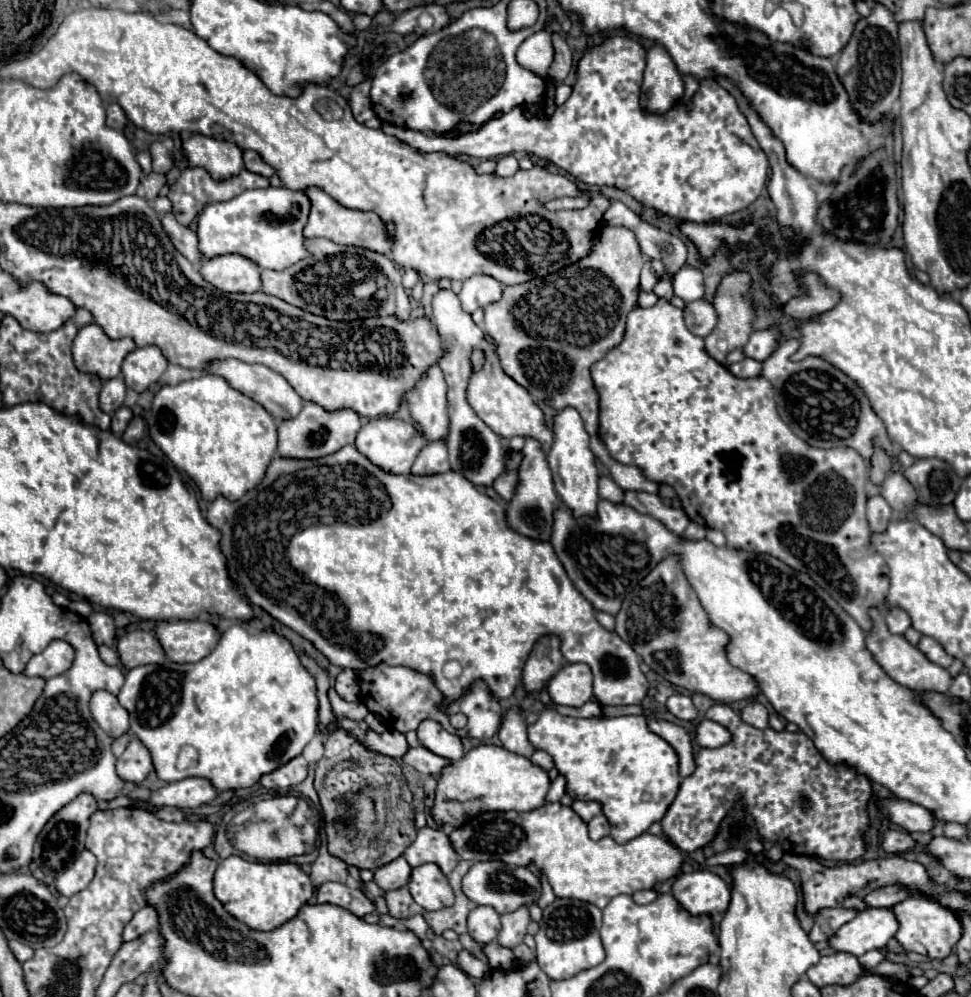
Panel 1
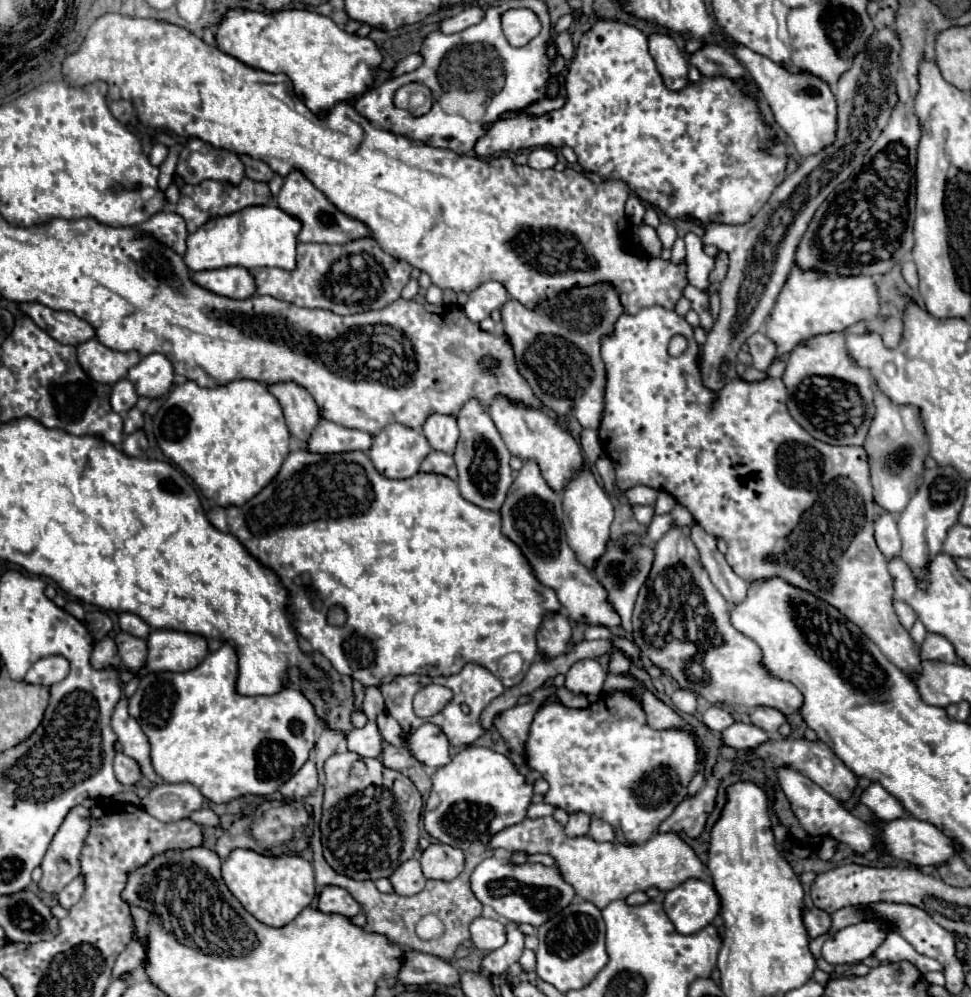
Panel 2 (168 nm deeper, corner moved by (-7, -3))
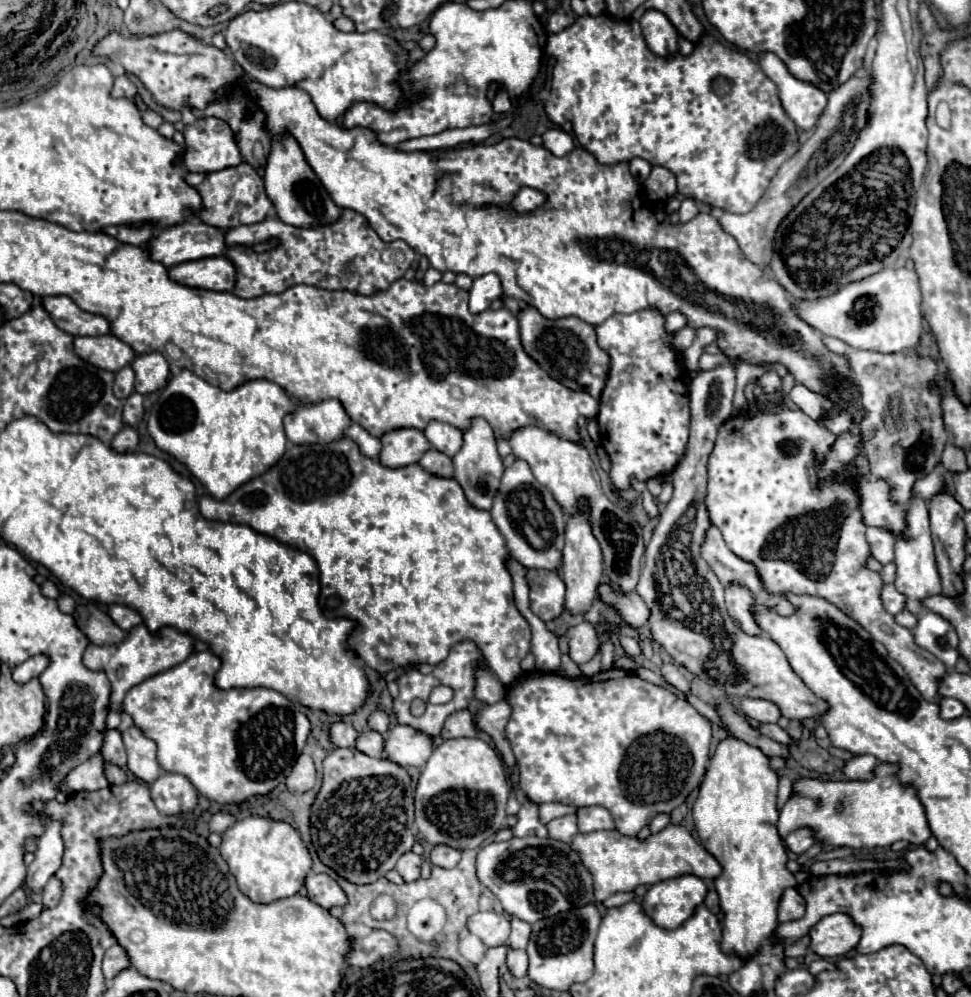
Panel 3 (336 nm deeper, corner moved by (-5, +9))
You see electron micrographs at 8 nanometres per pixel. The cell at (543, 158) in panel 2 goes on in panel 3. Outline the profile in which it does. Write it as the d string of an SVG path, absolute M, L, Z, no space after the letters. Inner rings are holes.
M547 130L543 134L543 146L555 156L565 156L575 148L575 138L565 130Z

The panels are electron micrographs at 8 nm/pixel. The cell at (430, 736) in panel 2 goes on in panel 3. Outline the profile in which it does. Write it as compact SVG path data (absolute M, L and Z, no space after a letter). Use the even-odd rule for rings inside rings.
M397 724L385 736L385 748L381 758L395 762L403 768L407 766L423 768L423 764L431 756L431 750L433 750L431 736L421 734L411 726Z

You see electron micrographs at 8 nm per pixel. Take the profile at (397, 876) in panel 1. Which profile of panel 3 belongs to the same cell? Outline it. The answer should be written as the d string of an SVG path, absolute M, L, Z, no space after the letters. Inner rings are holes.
M407 852L407 854L403 854L403 858L399 858L395 870L403 876L405 882L413 882L421 874L421 864L423 864L421 856L417 856L415 852Z

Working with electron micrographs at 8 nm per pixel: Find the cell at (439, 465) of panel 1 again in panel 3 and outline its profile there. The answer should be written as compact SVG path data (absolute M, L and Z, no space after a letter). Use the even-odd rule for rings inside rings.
M429 450L429 452L419 460L419 464L421 464L427 472L431 472L431 474L435 474L435 476L453 478L453 460L451 460L449 456L445 456L445 454L437 452L437 450Z

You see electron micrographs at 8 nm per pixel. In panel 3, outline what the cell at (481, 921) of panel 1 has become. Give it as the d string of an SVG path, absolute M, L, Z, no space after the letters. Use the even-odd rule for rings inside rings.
M493 910L473 914L467 922L467 928L471 934L481 938L481 942L489 948L503 946L509 938L509 932L511 932L511 926L505 920L505 916L499 916Z

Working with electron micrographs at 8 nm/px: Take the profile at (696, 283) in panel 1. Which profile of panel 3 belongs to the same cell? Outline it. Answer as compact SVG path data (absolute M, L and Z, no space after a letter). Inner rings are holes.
M683 198L681 200L681 208L679 208L679 218L681 222L689 222L693 216L697 216L699 210L697 210L697 204L693 198Z

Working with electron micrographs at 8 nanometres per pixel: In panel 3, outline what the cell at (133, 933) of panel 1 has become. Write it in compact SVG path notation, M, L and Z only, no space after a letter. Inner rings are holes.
M119 944L111 946L111 948L107 950L107 954L103 956L103 976L105 976L107 980L115 978L115 976L117 976L121 970L125 970L127 966L129 966L129 958L127 958L125 950L123 950Z

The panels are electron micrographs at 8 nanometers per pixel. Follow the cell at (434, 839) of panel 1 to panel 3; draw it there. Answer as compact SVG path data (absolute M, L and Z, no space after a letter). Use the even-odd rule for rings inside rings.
M435 846L431 850L431 864L433 866L441 866L441 868L453 868L457 866L461 858L461 852L455 850L455 848L449 848L449 846Z

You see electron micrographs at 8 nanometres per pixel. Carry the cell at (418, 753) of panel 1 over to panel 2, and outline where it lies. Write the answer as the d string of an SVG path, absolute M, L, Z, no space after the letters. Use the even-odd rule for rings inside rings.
M385 744L383 746L383 764L393 770L407 770L415 764L415 758L413 758L413 754L409 754L409 748L405 744L401 744L401 746Z

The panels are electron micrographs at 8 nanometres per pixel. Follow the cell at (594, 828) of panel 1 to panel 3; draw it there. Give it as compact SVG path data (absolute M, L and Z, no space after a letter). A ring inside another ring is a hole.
M589 806L577 810L577 826L581 834L589 834L595 830L613 830L613 818L603 806Z

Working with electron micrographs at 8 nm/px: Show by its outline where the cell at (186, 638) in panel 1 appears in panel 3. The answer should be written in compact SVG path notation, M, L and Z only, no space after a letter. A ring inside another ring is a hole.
M145 624L135 626L127 632L127 638L115 646L95 646L89 644L83 654L83 664L89 670L105 672L111 682L111 710L121 712L121 702L131 686L143 682L143 678L151 678L151 674L159 674L169 670L171 666L181 664L193 652L193 638L189 634L177 632L173 628L163 628L159 634L151 634Z

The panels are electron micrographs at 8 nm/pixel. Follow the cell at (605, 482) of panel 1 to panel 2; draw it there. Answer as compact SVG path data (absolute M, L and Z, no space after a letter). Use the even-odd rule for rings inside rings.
M635 504L631 508L633 508L633 516L635 516L635 520L639 524L647 526L651 522L651 518L653 518L653 508L651 506L639 506L639 504Z

